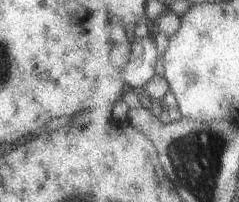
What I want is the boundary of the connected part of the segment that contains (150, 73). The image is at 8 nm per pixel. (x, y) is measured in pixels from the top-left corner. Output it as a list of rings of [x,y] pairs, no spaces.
[[[150,35],[132,39],[132,55],[122,68],[123,80],[136,91],[145,90],[146,86],[157,76],[155,66],[161,54],[156,41]]]

